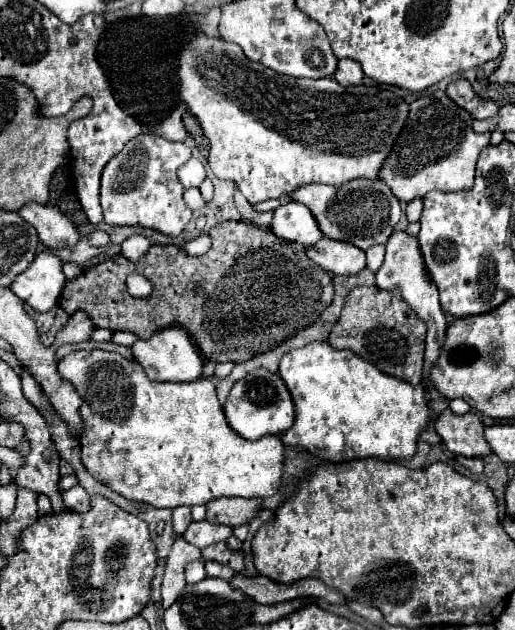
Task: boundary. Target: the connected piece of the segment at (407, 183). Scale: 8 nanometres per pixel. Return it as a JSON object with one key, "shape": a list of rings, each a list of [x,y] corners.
{"shape":[[[445,94],[417,98],[409,106],[407,122],[379,170],[379,180],[383,180],[403,202],[423,198],[431,190],[457,192],[471,188],[479,152],[489,144],[491,136],[489,132],[475,134],[471,122],[471,114],[461,110]]]}

